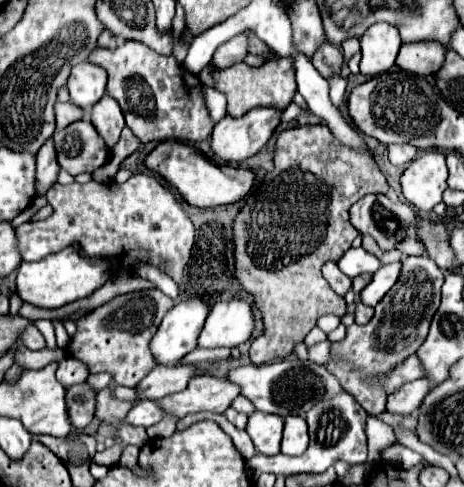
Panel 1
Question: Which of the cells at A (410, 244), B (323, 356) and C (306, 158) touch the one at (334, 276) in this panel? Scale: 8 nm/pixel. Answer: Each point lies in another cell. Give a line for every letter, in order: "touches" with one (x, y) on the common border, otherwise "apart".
A: apart
B: apart
C: touches (321, 270)

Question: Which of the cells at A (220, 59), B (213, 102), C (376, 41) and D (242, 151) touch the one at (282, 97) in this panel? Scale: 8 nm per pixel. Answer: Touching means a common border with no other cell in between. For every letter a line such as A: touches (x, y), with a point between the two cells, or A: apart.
A: touches (226, 67)
B: touches (224, 96)
C: apart
D: touches (254, 107)

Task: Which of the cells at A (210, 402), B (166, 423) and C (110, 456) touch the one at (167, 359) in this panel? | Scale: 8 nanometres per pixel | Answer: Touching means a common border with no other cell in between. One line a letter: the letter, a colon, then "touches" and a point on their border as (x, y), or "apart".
A: apart
B: apart
C: apart

